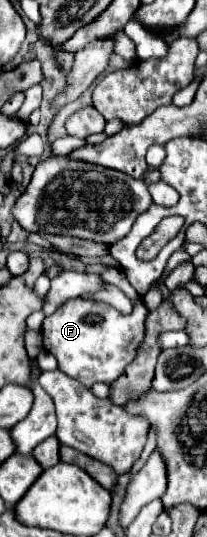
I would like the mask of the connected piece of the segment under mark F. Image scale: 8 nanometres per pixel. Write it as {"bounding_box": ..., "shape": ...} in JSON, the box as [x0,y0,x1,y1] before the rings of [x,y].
{"bounding_box":[43,298,147,388],"shape":[[[71,298],[61,304],[53,316],[43,320],[43,346],[57,358],[59,370],[79,380],[83,386],[91,388],[95,382],[111,384],[135,358],[137,348],[141,346],[145,336],[145,316],[147,308],[141,300],[133,306],[133,312],[129,316],[123,316],[115,308],[109,308],[101,302]]]}

